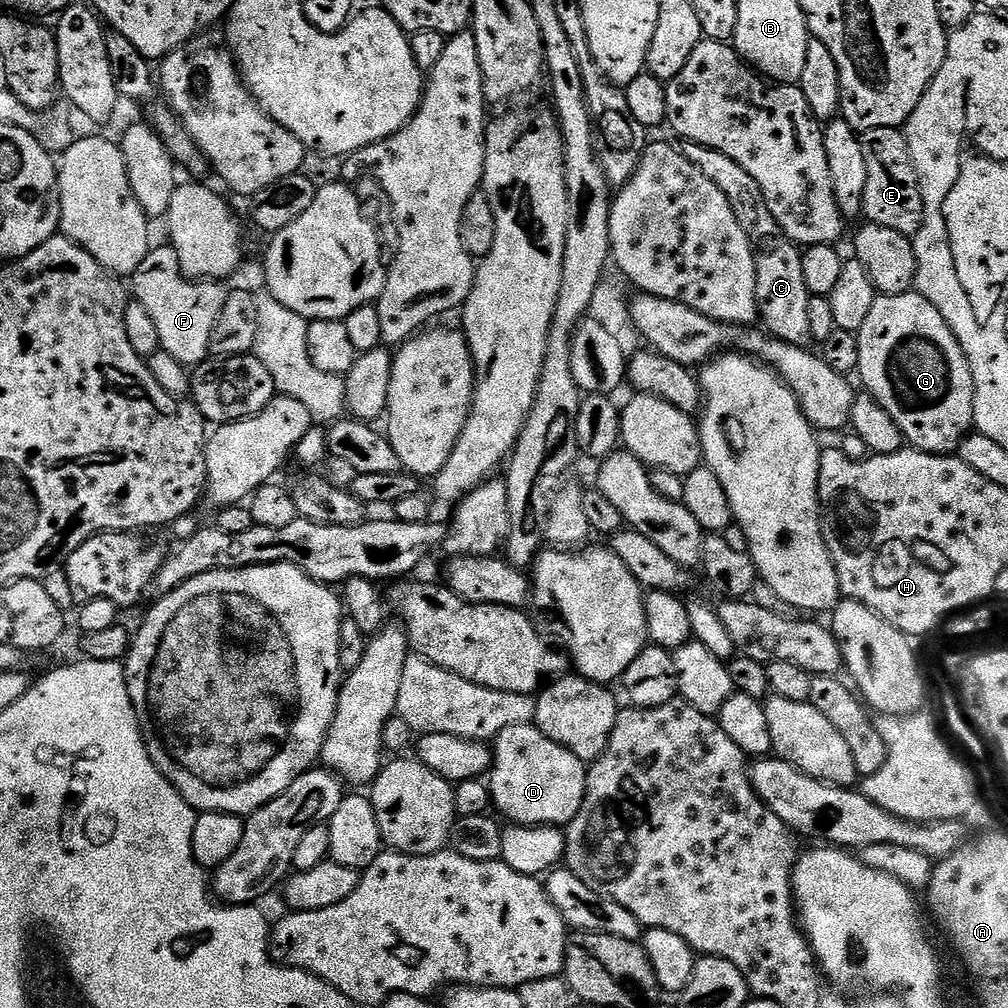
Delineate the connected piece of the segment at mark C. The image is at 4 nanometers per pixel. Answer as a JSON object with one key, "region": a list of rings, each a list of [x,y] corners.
{"region":[[[691,142],[683,145],[684,156],[726,194],[726,202],[730,202],[730,210],[734,210],[734,218],[738,218],[738,226],[746,230],[748,241],[752,243],[752,253],[756,259],[756,297],[760,307],[760,320],[767,335],[786,342],[790,346],[811,349],[814,341],[810,334],[810,314],[808,313],[809,294],[806,290],[806,277],[802,275],[802,252],[782,230],[782,226],[770,214],[766,206],[766,198],[762,198],[762,190],[758,190],[758,182],[734,162],[734,158],[726,158],[718,150],[710,150],[701,144]]]}

